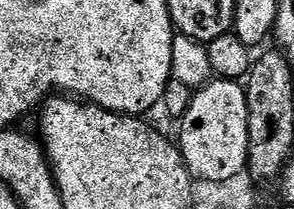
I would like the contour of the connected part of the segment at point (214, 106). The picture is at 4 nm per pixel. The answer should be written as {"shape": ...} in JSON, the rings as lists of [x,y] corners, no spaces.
{"shape":[[[214,78],[193,91],[187,113],[179,120],[181,156],[194,180],[227,181],[246,170],[248,161],[248,117],[245,88],[232,79]]]}

